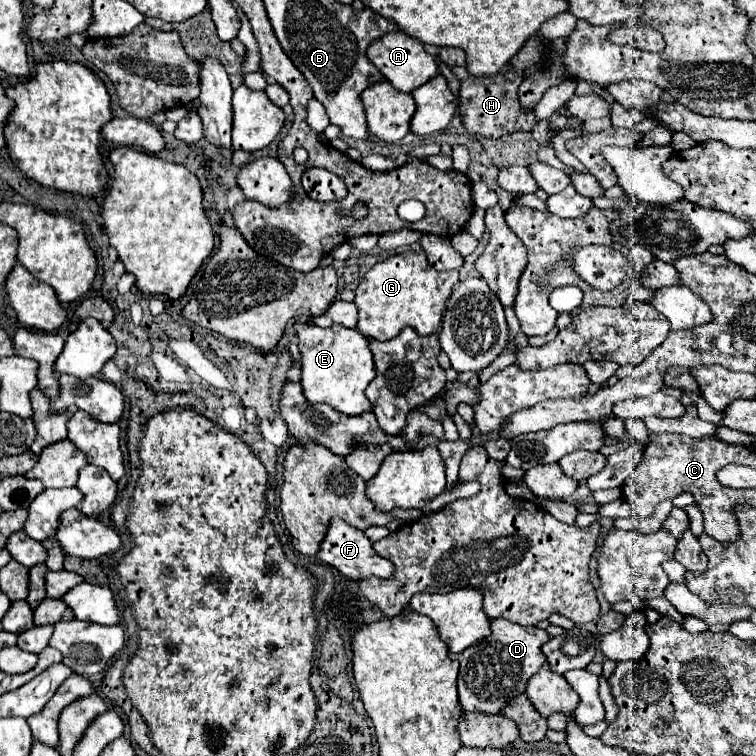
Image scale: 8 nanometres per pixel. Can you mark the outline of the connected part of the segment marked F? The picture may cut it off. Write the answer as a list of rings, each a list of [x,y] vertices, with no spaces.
[[[333,518],[333,520],[329,522],[327,534],[325,534],[325,538],[323,538],[323,542],[321,542],[319,550],[317,550],[317,558],[319,558],[323,564],[327,564],[327,566],[339,570],[343,576],[353,578],[353,580],[367,578],[367,576],[387,578],[387,576],[391,576],[391,572],[393,572],[393,566],[389,564],[389,560],[379,558],[379,554],[373,550],[371,540],[369,540],[361,530],[351,528],[347,522],[343,522],[343,520],[339,520],[339,518]]]

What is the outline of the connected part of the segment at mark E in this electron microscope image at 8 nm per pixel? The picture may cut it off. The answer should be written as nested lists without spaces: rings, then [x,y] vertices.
[[[295,324],[299,352],[301,352],[301,386],[303,394],[311,404],[329,404],[345,416],[357,416],[371,412],[371,402],[365,396],[367,384],[375,378],[373,356],[367,338],[359,330],[329,326],[319,328],[315,324]]]

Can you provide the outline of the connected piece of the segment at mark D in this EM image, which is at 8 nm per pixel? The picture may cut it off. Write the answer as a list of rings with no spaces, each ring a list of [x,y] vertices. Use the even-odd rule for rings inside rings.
[[[491,620],[491,634],[467,650],[453,654],[459,660],[459,704],[465,712],[497,714],[507,700],[525,692],[527,680],[543,666],[545,656],[541,646],[549,640],[547,630],[537,626],[519,626],[507,620]]]

